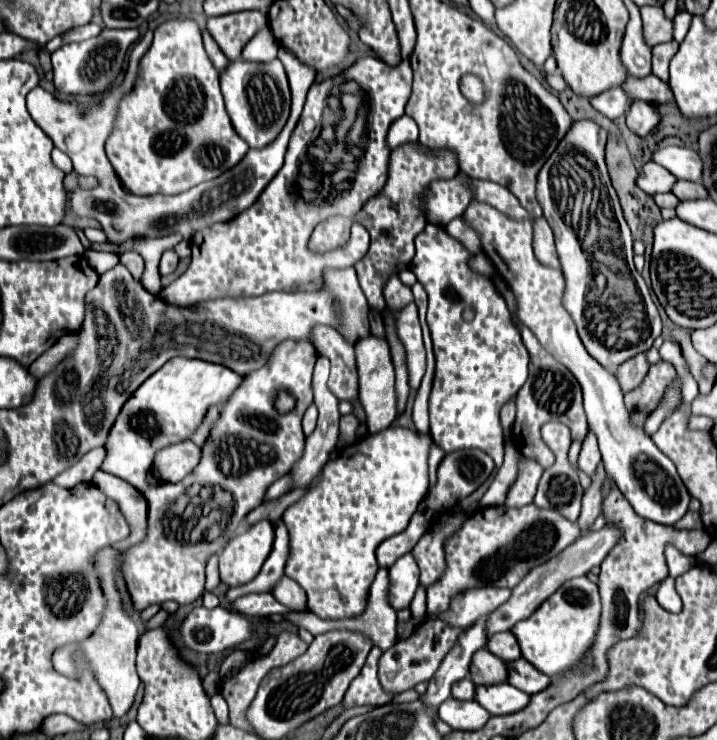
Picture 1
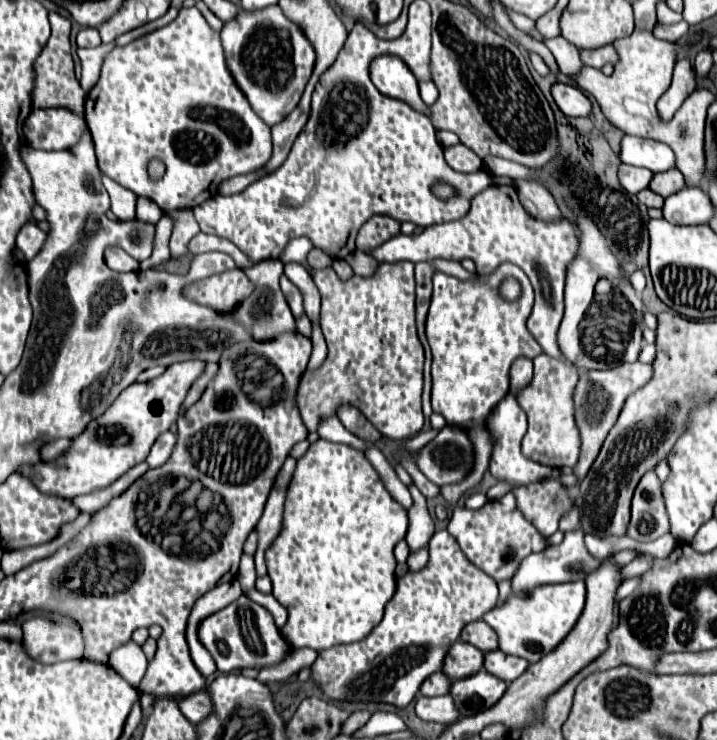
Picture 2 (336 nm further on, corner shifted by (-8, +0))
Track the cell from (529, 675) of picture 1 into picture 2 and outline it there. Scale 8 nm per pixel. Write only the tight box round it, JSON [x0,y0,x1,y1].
[484,650,530,684]

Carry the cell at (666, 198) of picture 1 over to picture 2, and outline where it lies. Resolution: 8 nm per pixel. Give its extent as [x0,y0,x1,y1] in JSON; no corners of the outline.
[638,188,664,208]

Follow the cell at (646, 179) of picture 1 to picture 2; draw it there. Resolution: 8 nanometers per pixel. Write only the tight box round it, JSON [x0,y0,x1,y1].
[618,164,654,194]

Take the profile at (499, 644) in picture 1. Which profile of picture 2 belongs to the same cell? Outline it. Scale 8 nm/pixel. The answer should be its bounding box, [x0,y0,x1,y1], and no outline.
[460,620,498,652]

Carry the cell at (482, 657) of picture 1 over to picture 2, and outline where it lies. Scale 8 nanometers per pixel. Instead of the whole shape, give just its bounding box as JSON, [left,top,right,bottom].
[444,642,484,680]

